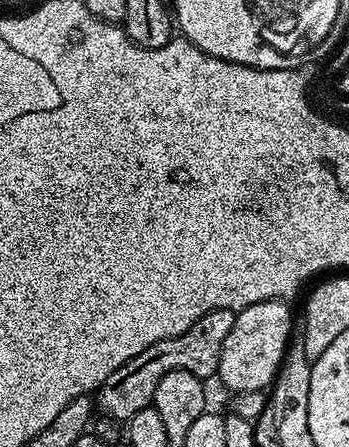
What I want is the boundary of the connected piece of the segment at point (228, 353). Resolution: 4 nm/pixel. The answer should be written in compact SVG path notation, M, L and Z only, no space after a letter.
M265 300L256 302L252 306L243 308L234 317L234 325L228 333L228 338L224 338L224 350L220 350L220 366L216 373L217 379L222 379L224 387L230 394L256 390L257 392L269 389L275 381L278 369L282 367L285 358L286 347L292 340L290 335L290 308L289 303L282 300Z

